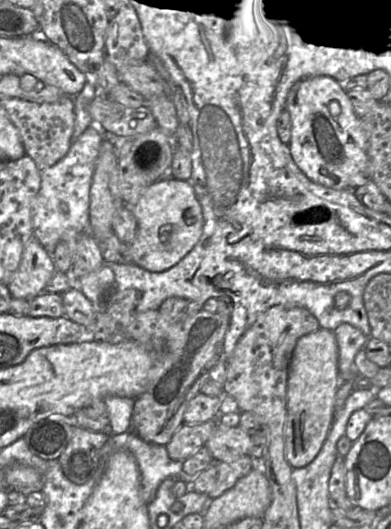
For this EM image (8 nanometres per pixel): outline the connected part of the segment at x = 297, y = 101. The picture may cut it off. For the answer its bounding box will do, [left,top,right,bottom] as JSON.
[286,74,367,190]

